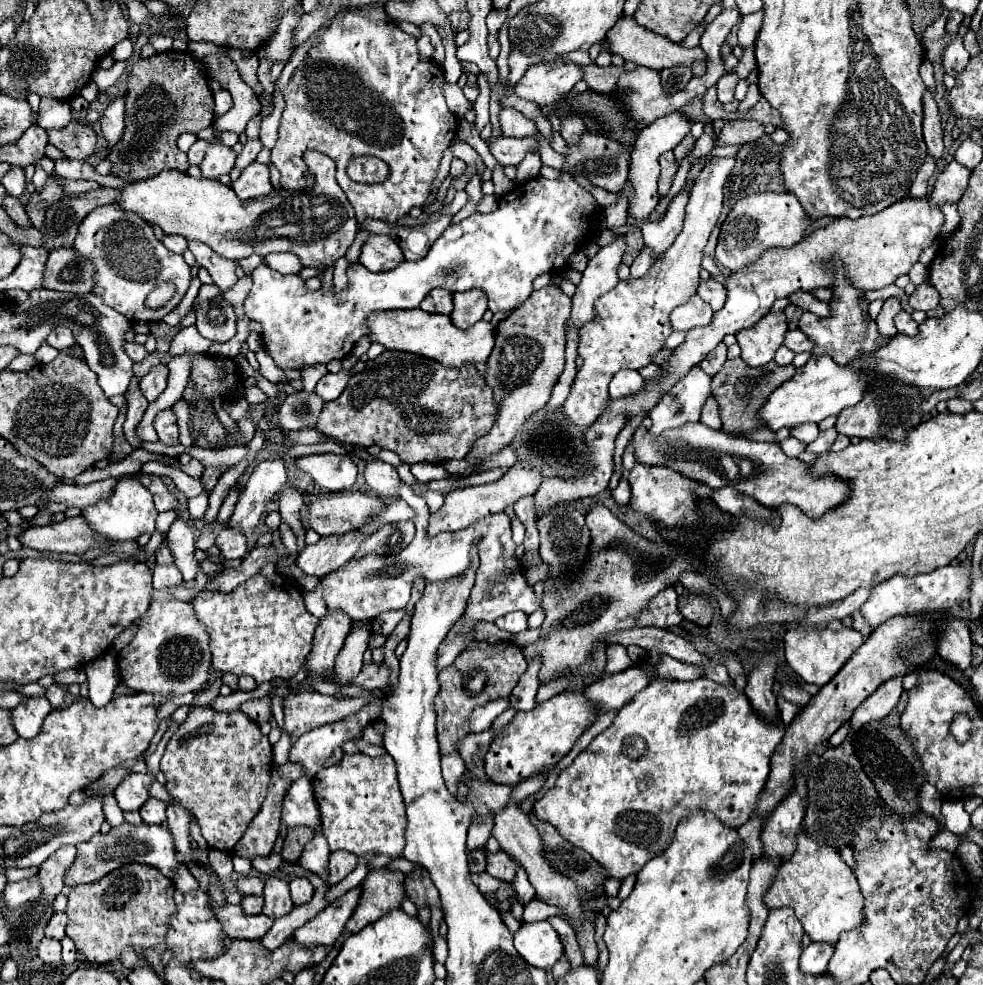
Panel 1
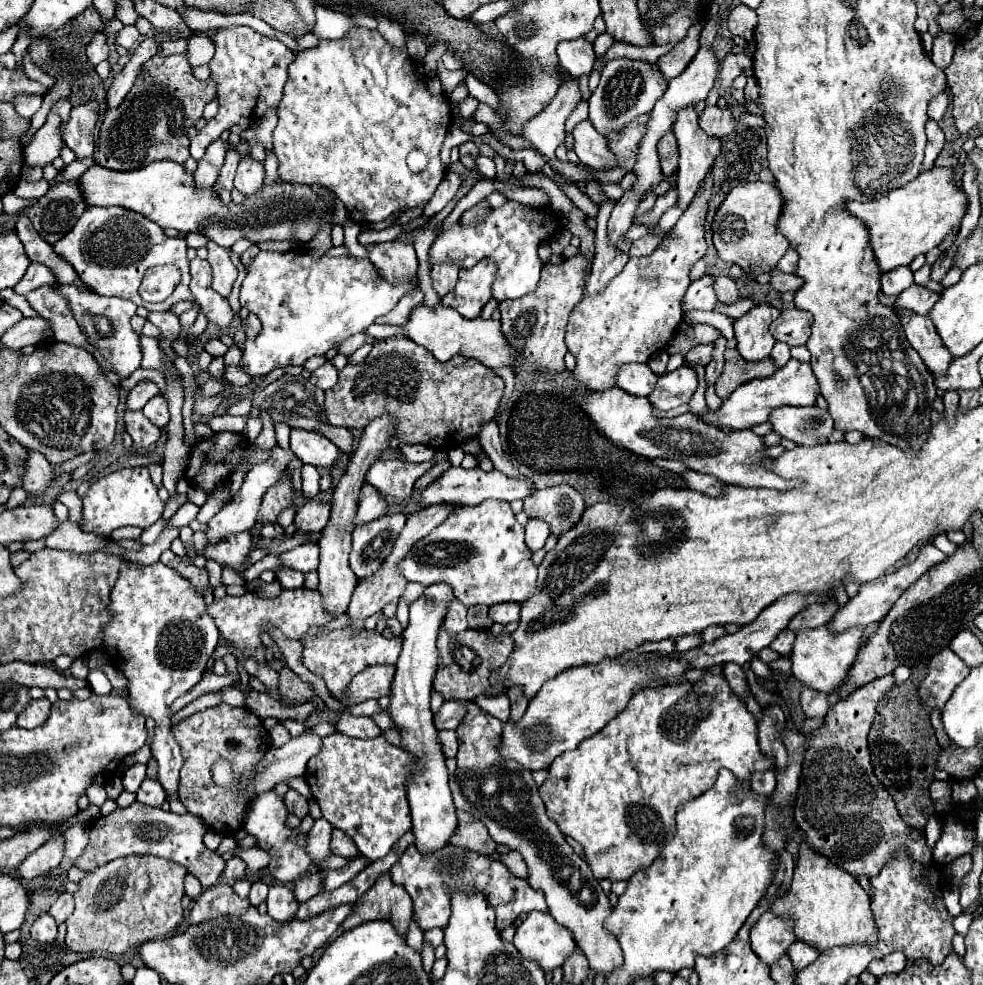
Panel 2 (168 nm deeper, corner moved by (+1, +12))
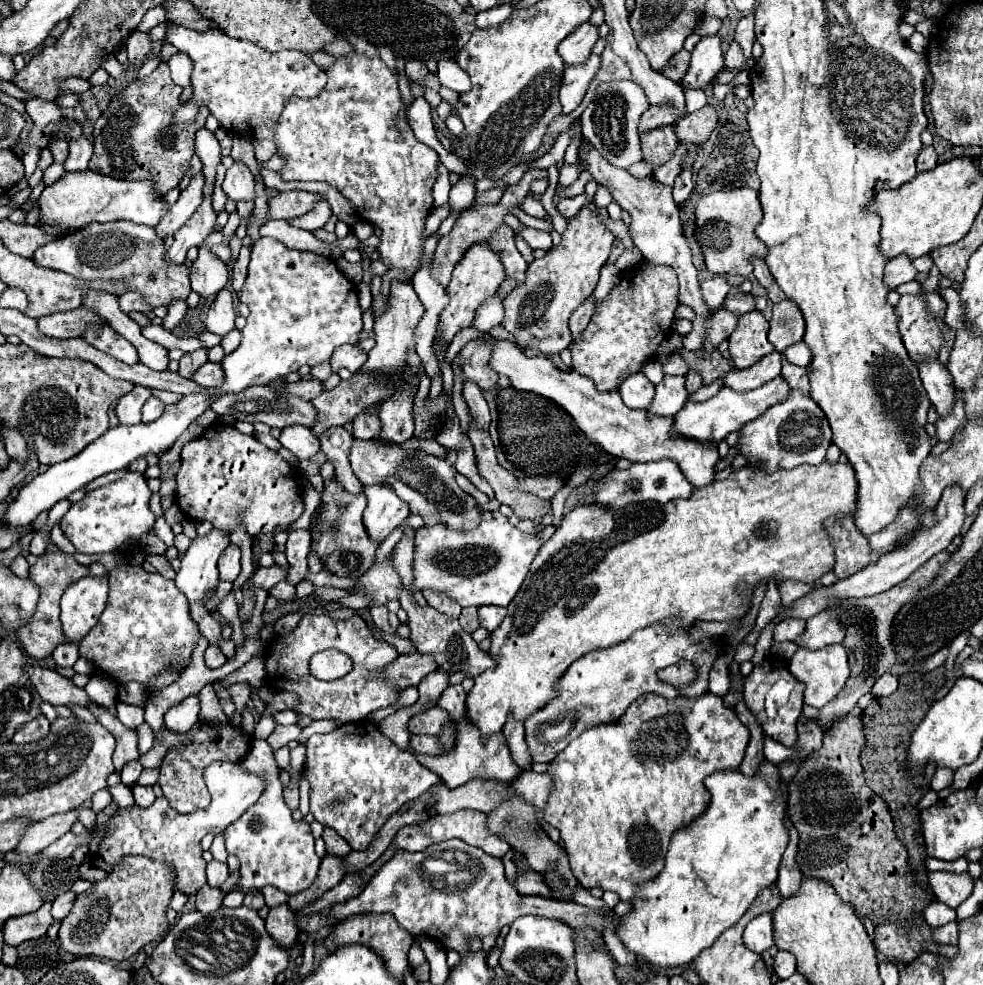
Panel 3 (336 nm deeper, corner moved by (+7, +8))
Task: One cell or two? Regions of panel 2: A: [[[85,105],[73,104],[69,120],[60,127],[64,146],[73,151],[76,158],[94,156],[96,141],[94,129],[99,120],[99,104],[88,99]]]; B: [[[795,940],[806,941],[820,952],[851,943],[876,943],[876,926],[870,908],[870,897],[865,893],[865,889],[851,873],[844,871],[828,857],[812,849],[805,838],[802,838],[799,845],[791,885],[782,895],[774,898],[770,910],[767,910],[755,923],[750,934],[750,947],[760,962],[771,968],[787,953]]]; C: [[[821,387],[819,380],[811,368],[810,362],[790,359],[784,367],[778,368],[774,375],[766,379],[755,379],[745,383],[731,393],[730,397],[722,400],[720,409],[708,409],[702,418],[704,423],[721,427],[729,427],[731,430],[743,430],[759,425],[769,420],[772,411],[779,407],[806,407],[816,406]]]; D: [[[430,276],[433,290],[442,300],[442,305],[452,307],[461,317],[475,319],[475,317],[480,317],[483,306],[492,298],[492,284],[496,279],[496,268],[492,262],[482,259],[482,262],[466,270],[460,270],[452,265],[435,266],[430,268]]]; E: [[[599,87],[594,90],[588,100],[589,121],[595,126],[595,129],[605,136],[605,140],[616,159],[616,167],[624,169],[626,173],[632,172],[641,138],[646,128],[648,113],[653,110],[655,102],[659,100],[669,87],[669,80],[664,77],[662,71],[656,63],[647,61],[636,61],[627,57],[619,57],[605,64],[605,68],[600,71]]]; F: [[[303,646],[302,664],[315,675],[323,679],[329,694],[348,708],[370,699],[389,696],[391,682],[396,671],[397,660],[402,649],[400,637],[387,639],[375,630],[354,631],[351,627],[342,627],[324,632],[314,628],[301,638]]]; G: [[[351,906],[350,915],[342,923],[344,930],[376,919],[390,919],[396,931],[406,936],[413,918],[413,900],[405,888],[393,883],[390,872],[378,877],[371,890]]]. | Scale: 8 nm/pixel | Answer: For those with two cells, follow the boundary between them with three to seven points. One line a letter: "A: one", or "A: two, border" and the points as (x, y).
A: one
B: two, border (769, 910), (782, 915), (787, 914), (794, 921), (796, 939)
C: one
D: two, border (460, 270), (457, 273), (454, 287), (442, 300)
E: two, border (647, 114), (639, 114), (626, 122), (618, 130), (609, 130), (604, 135)
F: two, border (395, 666), (374, 665), (365, 667), (347, 684), (343, 691), (343, 702)
G: one

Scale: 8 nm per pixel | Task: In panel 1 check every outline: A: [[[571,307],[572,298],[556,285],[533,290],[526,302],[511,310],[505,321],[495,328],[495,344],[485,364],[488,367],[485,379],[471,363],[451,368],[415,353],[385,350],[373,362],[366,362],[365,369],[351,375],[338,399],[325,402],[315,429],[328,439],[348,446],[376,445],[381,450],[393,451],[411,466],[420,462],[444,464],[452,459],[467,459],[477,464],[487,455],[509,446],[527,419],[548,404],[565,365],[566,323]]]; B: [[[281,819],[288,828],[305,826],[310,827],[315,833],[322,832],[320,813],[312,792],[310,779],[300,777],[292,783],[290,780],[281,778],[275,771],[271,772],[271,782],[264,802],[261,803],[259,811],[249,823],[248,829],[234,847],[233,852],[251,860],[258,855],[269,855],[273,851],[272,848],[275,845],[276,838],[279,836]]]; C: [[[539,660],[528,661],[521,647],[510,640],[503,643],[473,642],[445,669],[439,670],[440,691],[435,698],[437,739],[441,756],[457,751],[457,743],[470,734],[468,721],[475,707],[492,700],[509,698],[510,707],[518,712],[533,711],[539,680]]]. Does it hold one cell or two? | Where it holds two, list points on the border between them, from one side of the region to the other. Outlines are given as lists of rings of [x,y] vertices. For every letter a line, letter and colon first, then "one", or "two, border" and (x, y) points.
A: two, border (485, 379), (496, 399), (496, 418), (489, 431), (471, 446), (465, 458)
B: two, border (291, 782), (282, 800), (281, 818)
C: two, border (528, 661), (525, 670), (519, 676), (509, 697)

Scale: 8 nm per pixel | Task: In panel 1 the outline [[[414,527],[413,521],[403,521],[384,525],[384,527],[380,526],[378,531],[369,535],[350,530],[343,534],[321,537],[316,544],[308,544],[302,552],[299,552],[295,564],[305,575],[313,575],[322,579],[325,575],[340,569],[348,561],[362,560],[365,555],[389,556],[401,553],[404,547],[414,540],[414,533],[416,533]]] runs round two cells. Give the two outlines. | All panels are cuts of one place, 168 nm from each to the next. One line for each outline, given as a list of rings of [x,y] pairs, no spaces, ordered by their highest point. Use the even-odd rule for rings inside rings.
[[[403,521],[380,526],[378,531],[369,534],[363,546],[359,547],[351,560],[362,560],[365,555],[373,554],[378,556],[397,555],[404,547],[407,547],[414,540],[413,521]]]
[[[350,530],[343,534],[321,537],[316,544],[308,544],[299,552],[295,564],[305,575],[322,579],[351,561],[367,536],[366,533]]]

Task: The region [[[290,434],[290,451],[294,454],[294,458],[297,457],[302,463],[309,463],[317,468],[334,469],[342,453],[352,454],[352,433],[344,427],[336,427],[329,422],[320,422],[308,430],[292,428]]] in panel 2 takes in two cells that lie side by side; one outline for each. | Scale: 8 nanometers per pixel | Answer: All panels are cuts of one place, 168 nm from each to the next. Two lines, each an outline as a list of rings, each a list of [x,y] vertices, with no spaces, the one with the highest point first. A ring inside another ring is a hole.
[[[320,422],[316,427],[313,427],[314,432],[323,435],[326,439],[330,439],[331,442],[339,447],[342,453],[352,454],[352,433],[344,427],[336,427],[329,422]]]
[[[292,428],[290,434],[290,451],[294,454],[294,458],[297,457],[302,463],[309,463],[317,468],[337,467],[342,451],[330,439],[314,432],[313,428],[308,430]]]

